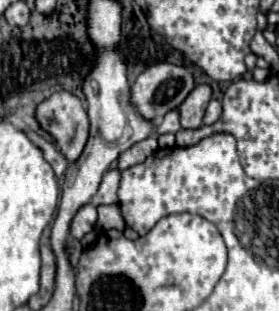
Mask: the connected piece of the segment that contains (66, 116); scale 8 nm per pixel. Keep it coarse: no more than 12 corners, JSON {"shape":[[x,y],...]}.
{"shape":[[62,90],[36,106],[36,120],[68,162],[88,140],[78,96]]}

